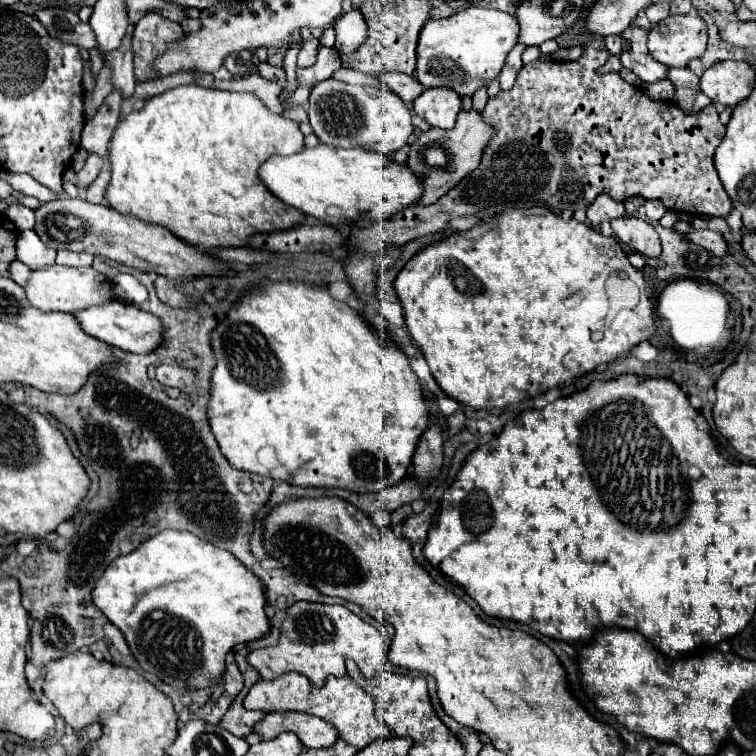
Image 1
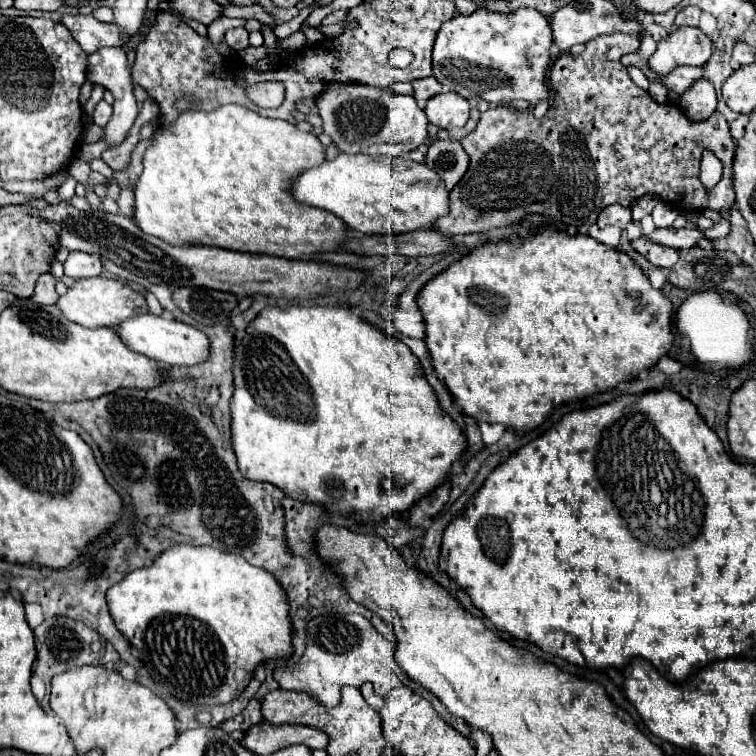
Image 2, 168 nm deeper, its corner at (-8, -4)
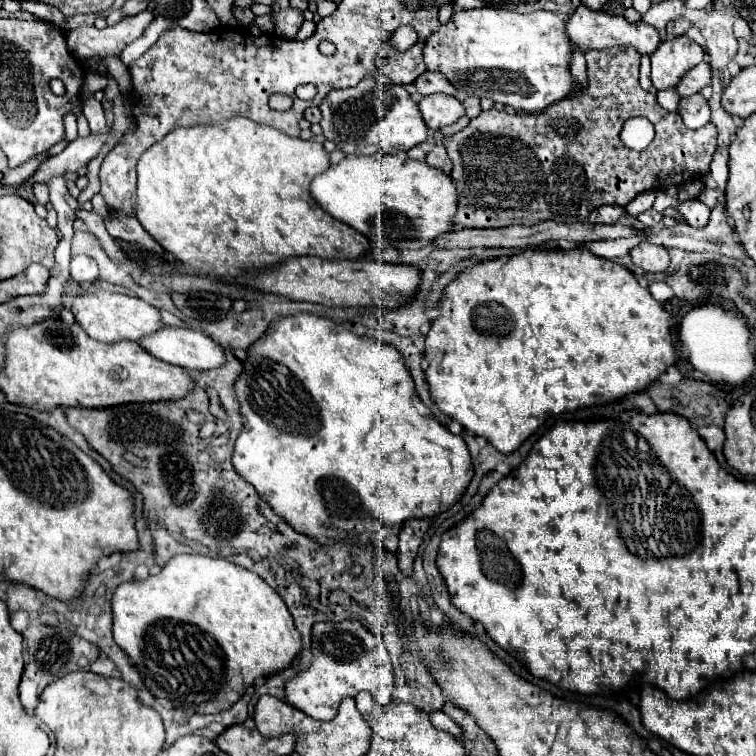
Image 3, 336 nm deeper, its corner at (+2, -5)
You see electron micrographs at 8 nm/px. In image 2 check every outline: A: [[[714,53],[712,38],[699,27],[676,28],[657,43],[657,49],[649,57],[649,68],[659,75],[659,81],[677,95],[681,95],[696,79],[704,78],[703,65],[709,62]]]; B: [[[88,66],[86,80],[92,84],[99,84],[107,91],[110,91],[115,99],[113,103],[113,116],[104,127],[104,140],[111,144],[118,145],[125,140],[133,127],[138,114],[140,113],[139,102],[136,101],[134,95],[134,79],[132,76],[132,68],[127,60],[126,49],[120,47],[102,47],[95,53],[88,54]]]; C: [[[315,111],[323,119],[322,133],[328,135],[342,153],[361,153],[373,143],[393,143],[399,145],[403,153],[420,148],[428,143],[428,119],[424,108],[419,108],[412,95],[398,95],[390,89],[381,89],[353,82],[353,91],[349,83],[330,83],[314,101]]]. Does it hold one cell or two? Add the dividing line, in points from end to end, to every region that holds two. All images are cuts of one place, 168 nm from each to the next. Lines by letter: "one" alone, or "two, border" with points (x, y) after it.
A: two, border (702, 68), (700, 66), (679, 65), (675, 66), (667, 74), (659, 76)
B: one
C: one

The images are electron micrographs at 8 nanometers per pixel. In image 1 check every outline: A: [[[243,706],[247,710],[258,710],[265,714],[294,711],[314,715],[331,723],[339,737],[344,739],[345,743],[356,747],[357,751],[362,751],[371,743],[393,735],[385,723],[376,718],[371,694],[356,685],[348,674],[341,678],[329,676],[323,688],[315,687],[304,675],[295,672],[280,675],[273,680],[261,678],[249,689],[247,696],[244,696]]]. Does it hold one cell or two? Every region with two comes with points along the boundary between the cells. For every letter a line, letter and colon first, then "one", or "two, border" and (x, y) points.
A: one

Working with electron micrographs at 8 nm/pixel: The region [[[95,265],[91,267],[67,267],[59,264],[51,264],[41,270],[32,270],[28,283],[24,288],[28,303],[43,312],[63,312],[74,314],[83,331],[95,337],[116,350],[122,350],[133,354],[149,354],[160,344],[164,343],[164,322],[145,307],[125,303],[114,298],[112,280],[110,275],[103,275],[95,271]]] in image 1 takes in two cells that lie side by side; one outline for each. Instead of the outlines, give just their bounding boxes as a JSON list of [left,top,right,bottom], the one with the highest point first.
[[24,264,115,314],[74,299,164,354]]

